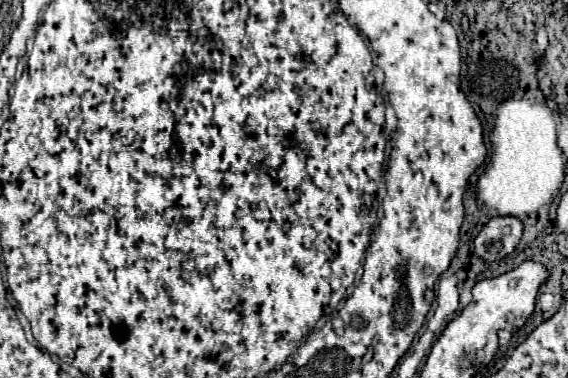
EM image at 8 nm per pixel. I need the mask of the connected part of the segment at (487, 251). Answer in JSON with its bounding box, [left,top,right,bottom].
[474,216,524,262]

